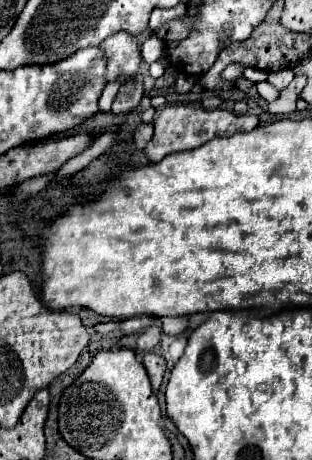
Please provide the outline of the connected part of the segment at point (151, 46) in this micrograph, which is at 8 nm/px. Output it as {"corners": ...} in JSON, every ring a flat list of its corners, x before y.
{"corners":[[149,34,145,38,145,42,141,44,141,56,143,56,143,60,147,64,159,60,161,54,163,54,163,50,165,50,165,42,159,36,155,36,155,34]]}

